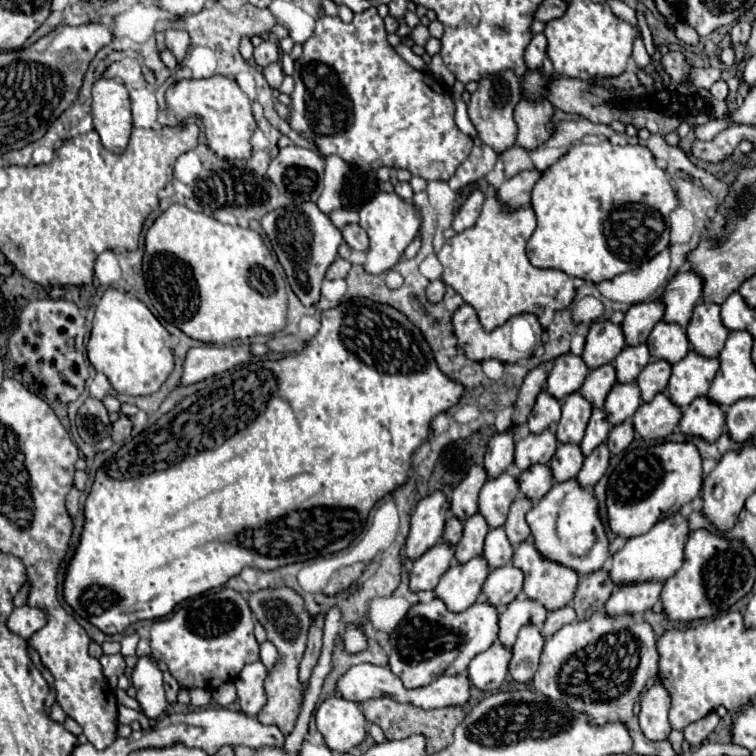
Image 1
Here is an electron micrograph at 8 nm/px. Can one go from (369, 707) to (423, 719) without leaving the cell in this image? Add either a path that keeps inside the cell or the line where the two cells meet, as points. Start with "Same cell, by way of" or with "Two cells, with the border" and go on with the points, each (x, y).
Same cell, by way of (398, 712)

